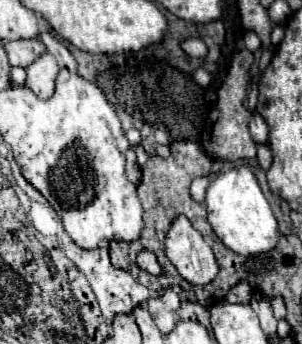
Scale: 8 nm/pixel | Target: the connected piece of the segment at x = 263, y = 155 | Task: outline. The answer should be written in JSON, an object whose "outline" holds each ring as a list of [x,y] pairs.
{"outline":[[[258,143],[258,155],[256,155],[260,167],[266,171],[270,165],[272,165],[272,151],[266,147],[266,145],[260,145]]]}

